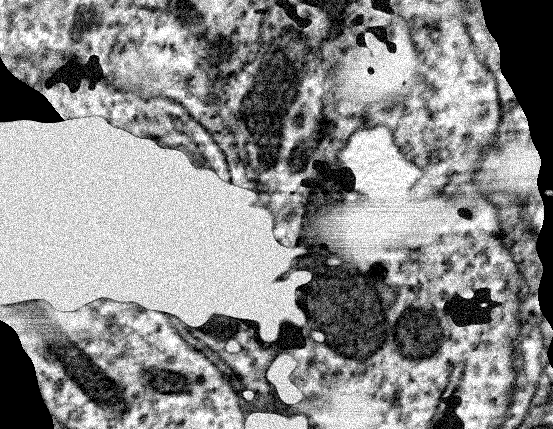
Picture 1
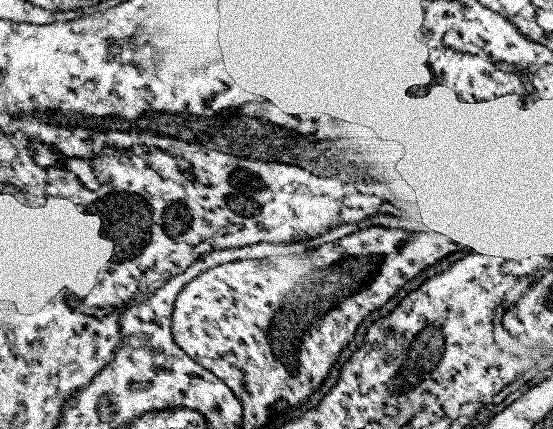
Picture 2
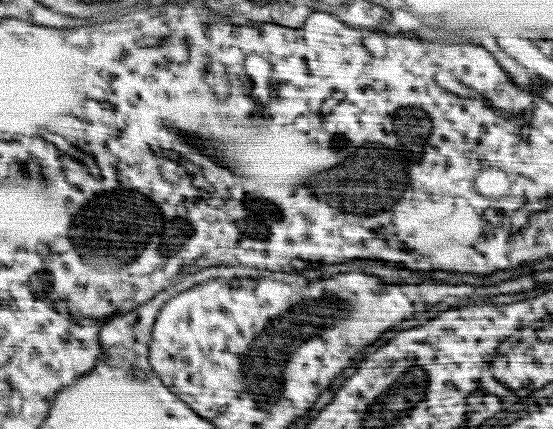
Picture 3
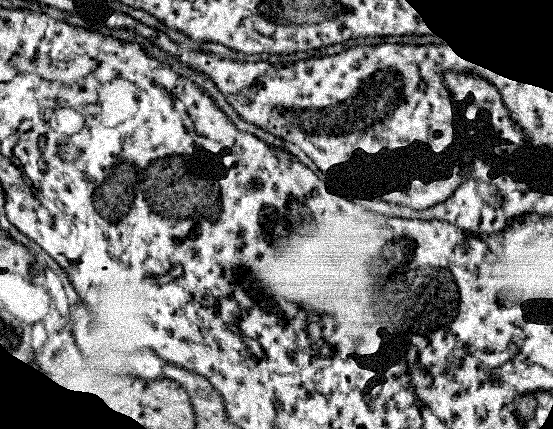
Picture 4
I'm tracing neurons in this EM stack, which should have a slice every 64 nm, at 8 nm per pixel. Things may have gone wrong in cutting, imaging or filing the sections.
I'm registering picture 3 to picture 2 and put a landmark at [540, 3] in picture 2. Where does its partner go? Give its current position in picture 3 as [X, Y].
[542, 51]

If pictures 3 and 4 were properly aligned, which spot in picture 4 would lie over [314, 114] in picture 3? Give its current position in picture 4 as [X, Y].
[177, 279]

